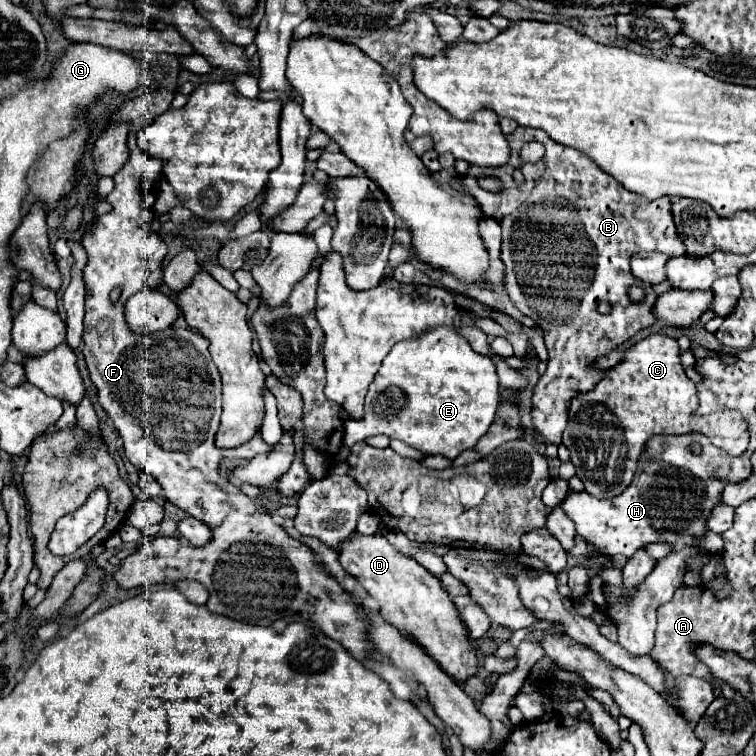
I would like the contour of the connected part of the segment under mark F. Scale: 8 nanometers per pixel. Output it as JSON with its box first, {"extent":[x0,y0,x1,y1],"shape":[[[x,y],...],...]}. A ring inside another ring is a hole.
{"extent":[83,67,373,663],"shape":[[[167,67],[167,79],[159,91],[153,95],[147,95],[143,99],[125,101],[117,113],[111,117],[111,121],[129,121],[129,139],[127,145],[131,149],[131,155],[123,169],[115,173],[115,189],[105,197],[107,203],[113,205],[113,211],[109,215],[101,215],[99,223],[83,235],[83,247],[89,255],[87,267],[83,269],[85,277],[85,331],[83,331],[83,355],[87,361],[87,369],[91,373],[91,381],[99,391],[99,403],[107,411],[107,415],[113,419],[119,435],[125,443],[125,457],[139,469],[147,471],[155,477],[155,481],[163,489],[163,497],[177,505],[189,515],[207,523],[211,529],[212,540],[205,547],[193,547],[185,545],[179,539],[153,539],[147,547],[139,547],[133,555],[129,555],[121,569],[115,573],[115,581],[123,589],[147,585],[147,583],[173,583],[177,579],[195,579],[203,583],[209,591],[207,607],[213,613],[251,623],[251,625],[271,625],[275,619],[291,619],[293,621],[311,621],[317,625],[323,633],[327,633],[331,639],[345,645],[345,649],[361,663],[373,657],[373,645],[367,641],[369,623],[363,611],[363,605],[347,591],[343,589],[335,577],[325,569],[325,565],[313,555],[313,551],[301,543],[299,539],[293,539],[281,525],[277,525],[271,515],[267,517],[267,509],[259,507],[249,499],[241,489],[237,489],[233,483],[225,483],[225,477],[219,475],[219,463],[225,457],[235,459],[251,459],[259,453],[271,451],[269,445],[263,443],[261,433],[257,433],[249,443],[241,445],[239,449],[217,449],[213,445],[215,433],[219,429],[219,417],[221,417],[221,379],[215,363],[211,361],[211,355],[207,351],[209,341],[201,337],[199,333],[193,333],[191,329],[167,329],[151,335],[135,335],[129,331],[129,327],[123,323],[123,305],[129,295],[141,291],[141,289],[155,289],[163,284],[163,257],[167,255],[167,245],[161,241],[159,233],[155,233],[149,227],[151,215],[153,215],[153,203],[155,195],[151,191],[151,185],[145,183],[149,179],[147,175],[153,175],[153,163],[155,159],[147,157],[139,145],[137,145],[137,129],[147,127],[157,115],[165,113],[173,101],[173,89],[177,81],[179,67]],[[113,287],[121,287],[121,297],[117,303],[109,299],[109,293]]]}

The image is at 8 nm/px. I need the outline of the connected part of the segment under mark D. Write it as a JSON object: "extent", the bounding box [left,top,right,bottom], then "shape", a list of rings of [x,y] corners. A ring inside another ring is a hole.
{"extent":[339,533,477,681],"shape":[[[353,533],[351,541],[343,545],[339,561],[343,569],[353,575],[373,599],[377,599],[381,617],[397,627],[405,637],[421,645],[433,661],[447,669],[447,675],[455,681],[465,681],[471,675],[477,675],[477,649],[469,639],[465,621],[459,617],[453,599],[435,575],[421,567],[413,557],[399,553],[383,535],[365,537]]]}

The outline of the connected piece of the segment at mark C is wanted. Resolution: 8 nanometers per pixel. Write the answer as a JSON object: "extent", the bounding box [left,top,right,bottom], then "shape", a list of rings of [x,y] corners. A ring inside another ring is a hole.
{"extent":[563,335,701,499],"shape":[[[651,335],[625,351],[625,361],[609,369],[593,391],[581,393],[571,401],[569,423],[563,433],[563,445],[569,449],[571,463],[577,469],[575,475],[583,481],[585,491],[599,499],[617,497],[619,493],[623,493],[623,489],[627,489],[627,485],[631,485],[633,481],[639,457],[651,435],[685,435],[701,431],[701,421],[697,421],[699,416],[695,415],[697,405],[697,389],[683,371],[679,345],[675,339],[667,335]]]}

